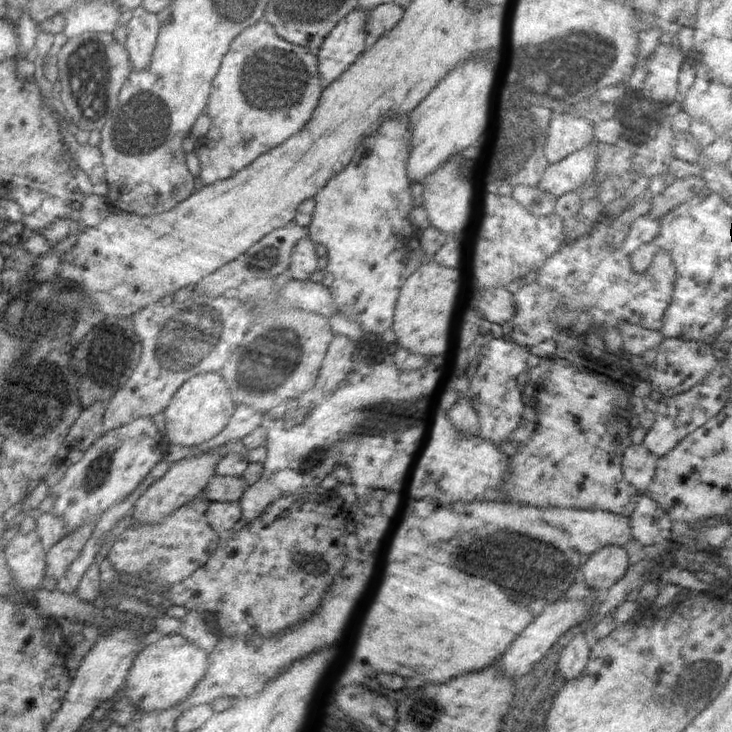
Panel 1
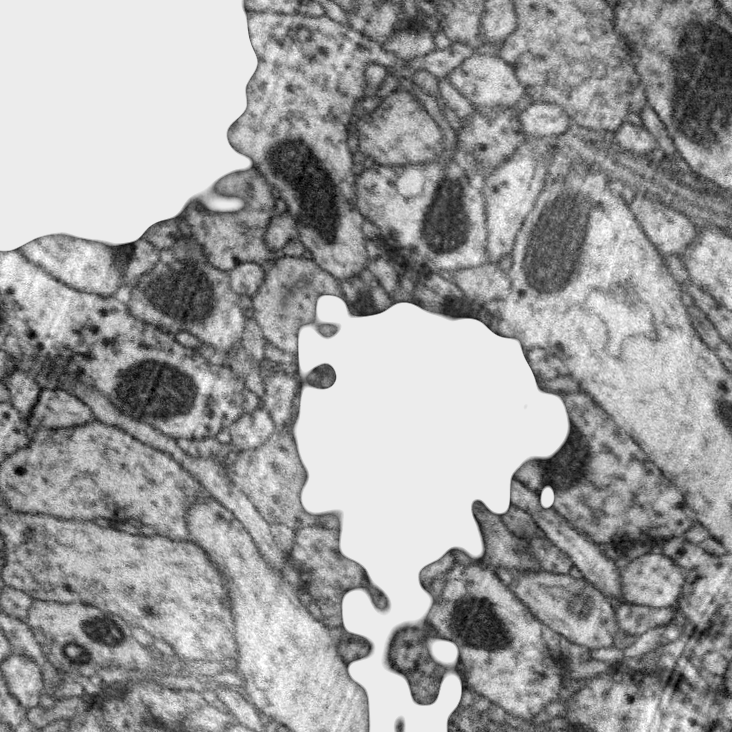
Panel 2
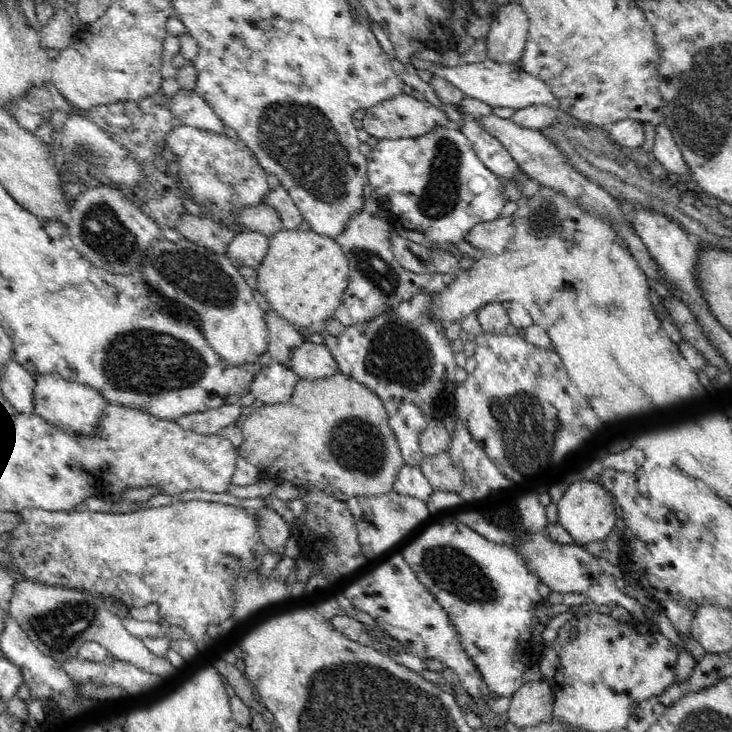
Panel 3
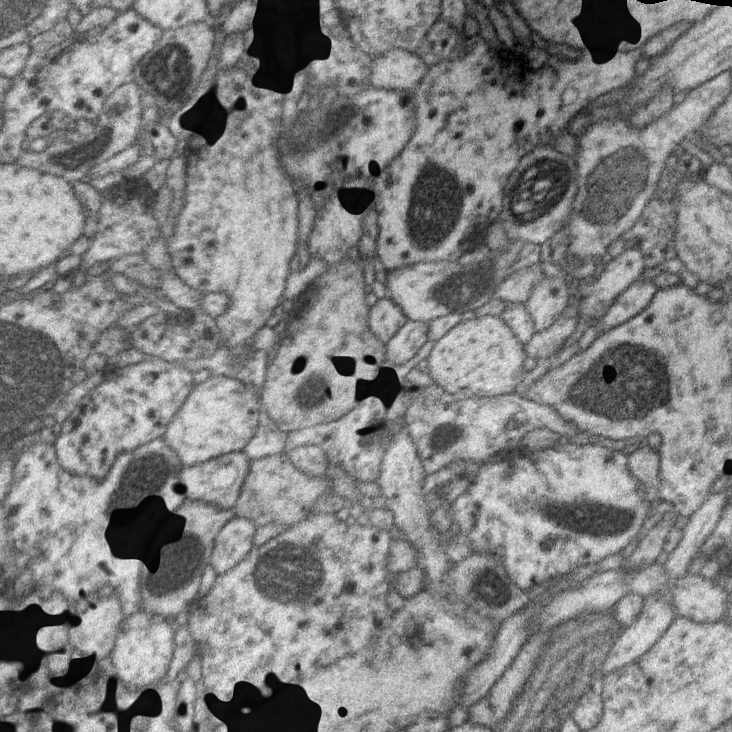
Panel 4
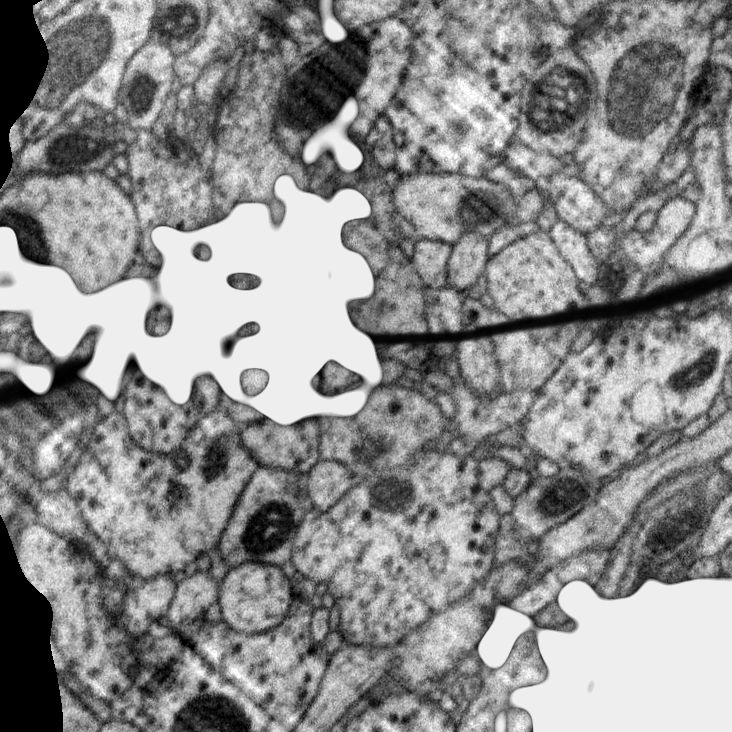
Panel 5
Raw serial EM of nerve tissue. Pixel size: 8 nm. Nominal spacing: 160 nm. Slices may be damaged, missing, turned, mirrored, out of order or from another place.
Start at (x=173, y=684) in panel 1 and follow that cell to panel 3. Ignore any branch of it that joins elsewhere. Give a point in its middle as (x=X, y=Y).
(x=588, y=511)

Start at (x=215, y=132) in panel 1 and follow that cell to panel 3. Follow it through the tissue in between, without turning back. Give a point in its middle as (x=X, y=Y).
(x=41, y=466)

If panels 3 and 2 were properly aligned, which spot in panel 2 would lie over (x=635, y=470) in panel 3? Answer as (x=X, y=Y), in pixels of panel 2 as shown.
(x=706, y=554)

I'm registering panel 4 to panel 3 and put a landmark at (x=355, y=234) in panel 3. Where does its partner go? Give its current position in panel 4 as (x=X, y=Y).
(x=505, y=415)

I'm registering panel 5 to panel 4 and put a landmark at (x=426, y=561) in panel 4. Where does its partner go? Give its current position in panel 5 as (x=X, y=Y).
(x=516, y=471)

